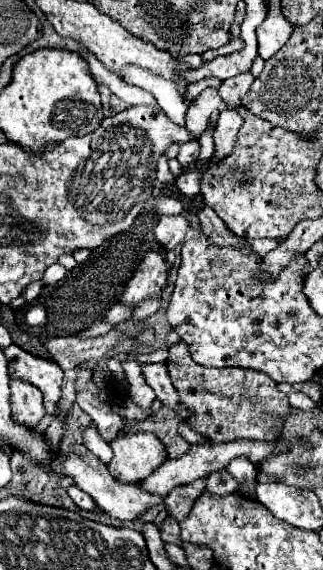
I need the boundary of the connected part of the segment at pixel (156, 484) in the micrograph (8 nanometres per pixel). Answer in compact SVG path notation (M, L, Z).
M239 439L239 441L229 441L229 443L205 443L205 445L191 445L191 449L181 455L179 459L167 459L161 467L157 467L157 471L153 471L153 475L149 475L149 479L145 479L145 483L137 483L139 487L145 487L145 491L161 495L165 499L165 495L177 487L177 485L187 485L199 477L205 477L213 471L221 471L227 467L227 463L233 457L247 457L251 463L261 463L265 457L269 457L275 451L285 449L285 443L269 443L269 441L249 441L249 439Z

